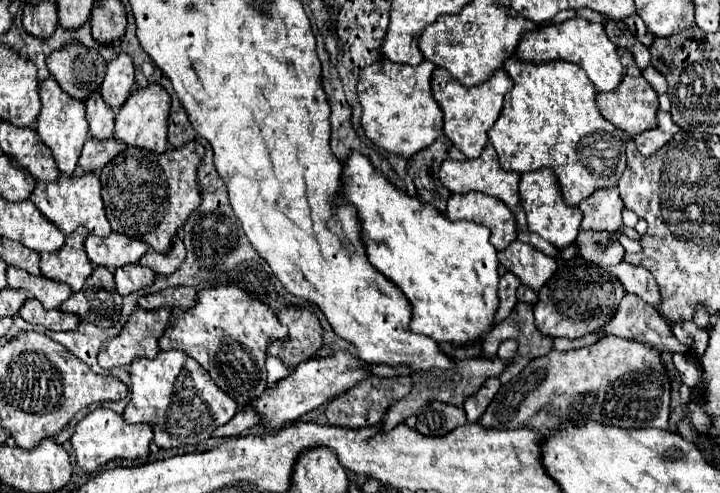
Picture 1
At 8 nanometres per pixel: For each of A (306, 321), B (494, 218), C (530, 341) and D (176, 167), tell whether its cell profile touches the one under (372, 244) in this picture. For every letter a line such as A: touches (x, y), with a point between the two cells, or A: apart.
A: apart
B: touches (475, 223)
C: touches (486, 333)
D: apart

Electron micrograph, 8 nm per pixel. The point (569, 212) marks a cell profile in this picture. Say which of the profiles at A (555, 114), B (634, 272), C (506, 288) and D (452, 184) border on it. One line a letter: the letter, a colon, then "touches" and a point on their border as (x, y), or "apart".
A: touches (558, 183)
B: apart
C: apart
D: touches (526, 220)

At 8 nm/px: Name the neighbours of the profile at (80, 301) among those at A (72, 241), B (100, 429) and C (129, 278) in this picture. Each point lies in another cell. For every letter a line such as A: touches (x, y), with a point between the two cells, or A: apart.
A: touches (85, 280)
B: apart
C: touches (115, 285)

